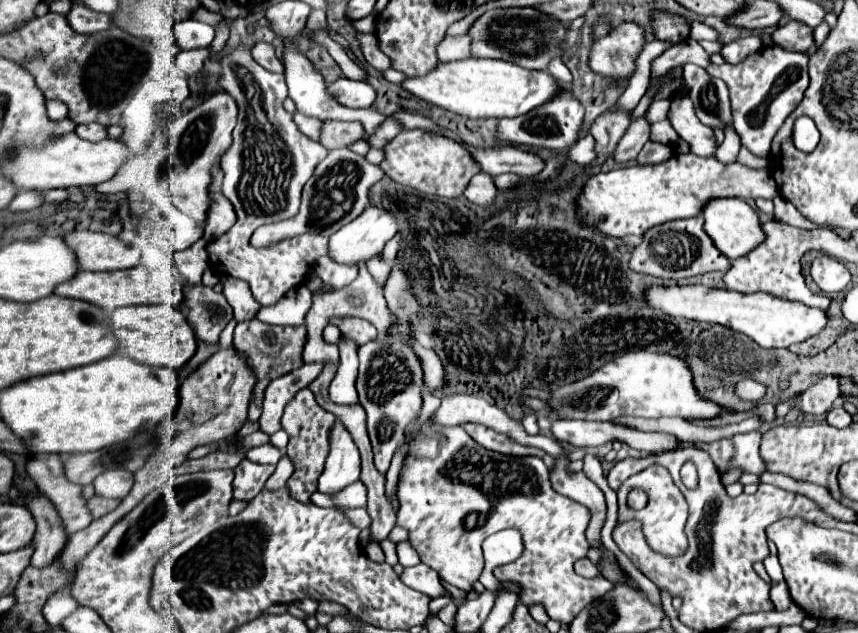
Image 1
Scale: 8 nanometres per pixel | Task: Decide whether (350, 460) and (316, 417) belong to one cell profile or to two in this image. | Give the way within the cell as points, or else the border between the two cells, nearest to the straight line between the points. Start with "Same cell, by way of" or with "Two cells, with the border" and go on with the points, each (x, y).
Two cells, with the border (318, 491), (319, 479), (321, 473), (324, 471), (324, 464), (330, 451), (329, 433), (331, 432), (331, 427), (334, 425), (334, 422), (337, 419)

